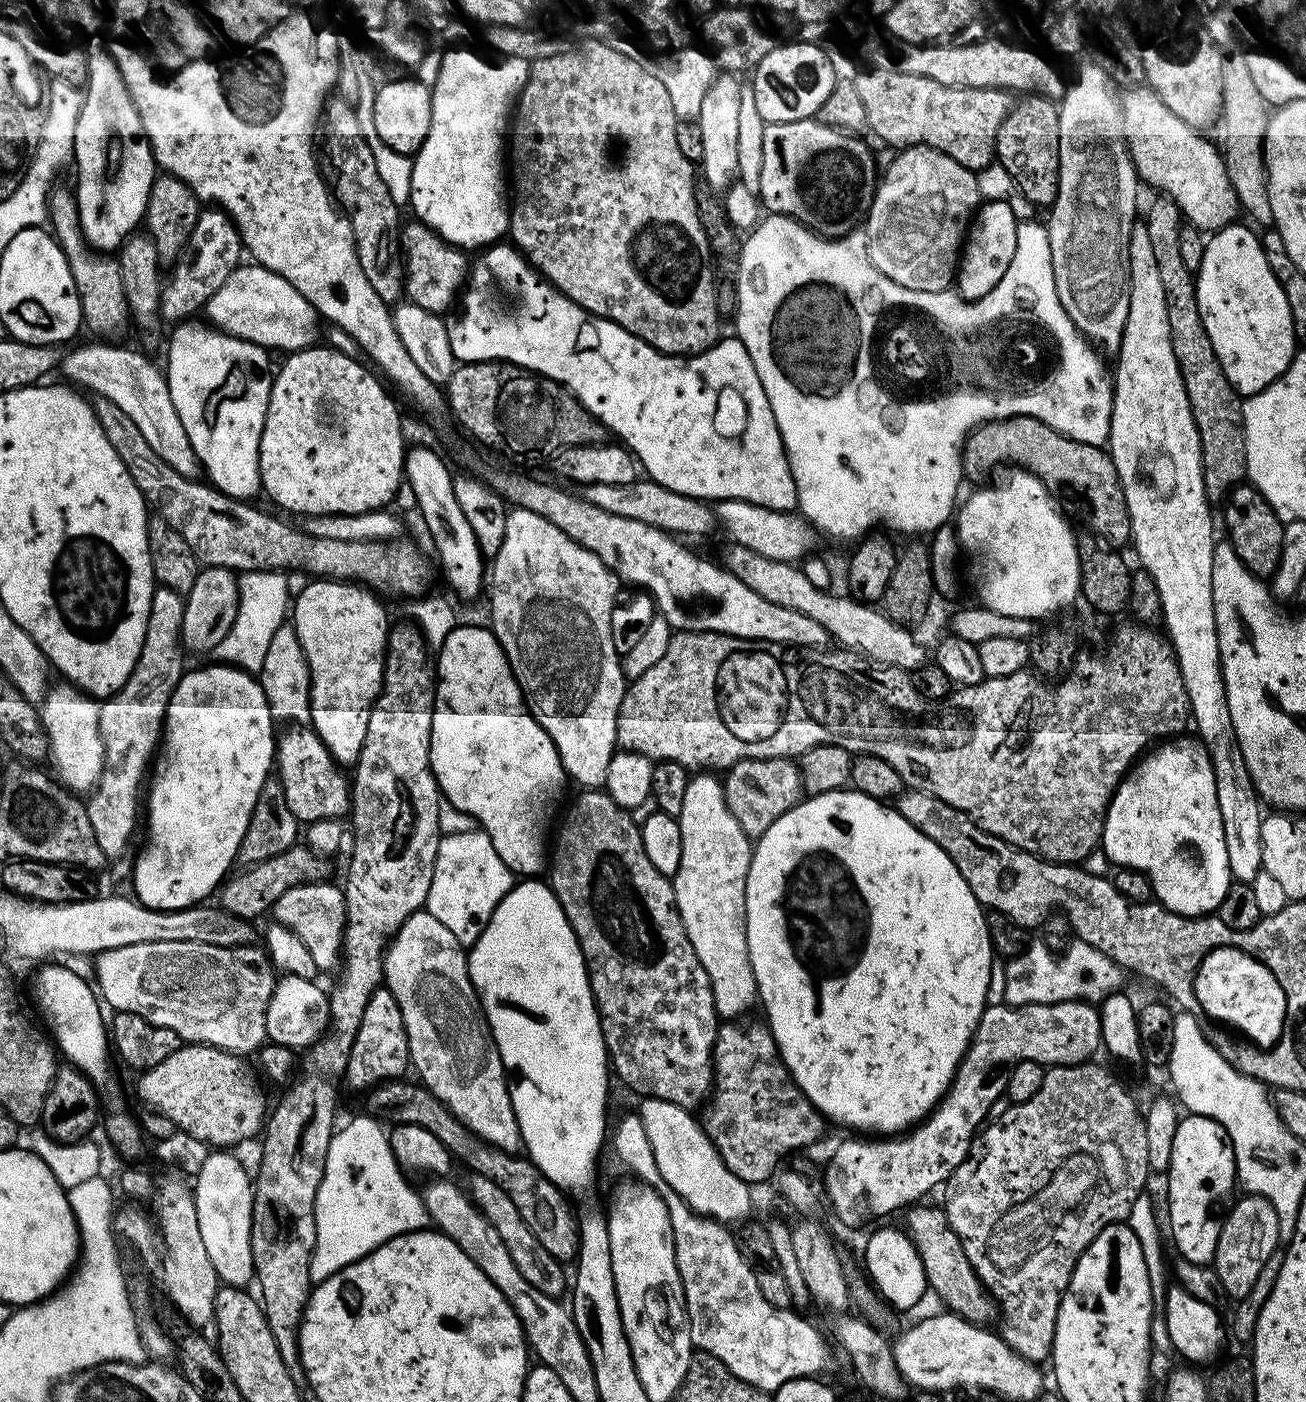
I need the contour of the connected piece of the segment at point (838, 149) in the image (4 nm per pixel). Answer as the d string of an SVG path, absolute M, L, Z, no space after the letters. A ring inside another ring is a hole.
M819 119L799 120L785 124L765 124L762 134L762 164L758 177L758 199L765 209L777 212L780 218L793 216L805 229L825 238L843 238L853 231L856 220L863 221L876 195L878 168L872 152L856 134L849 135L820 123ZM816 164L816 176L803 180L804 171Z

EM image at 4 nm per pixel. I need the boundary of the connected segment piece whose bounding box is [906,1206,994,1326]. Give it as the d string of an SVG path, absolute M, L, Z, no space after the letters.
M912 1206L907 1209L908 1225L906 1231L912 1239L912 1244L918 1250L922 1258L924 1273L928 1279L928 1288L940 1295L943 1307L947 1311L961 1316L964 1320L970 1320L973 1324L987 1325L988 1319L994 1316L994 1301L988 1295L984 1284L978 1278L976 1271L970 1266L966 1254L962 1250L962 1242L958 1234L948 1221L948 1215L943 1207L920 1208L924 1206Z

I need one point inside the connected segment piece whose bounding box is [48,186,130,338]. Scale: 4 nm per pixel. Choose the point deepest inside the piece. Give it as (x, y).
(97, 276)

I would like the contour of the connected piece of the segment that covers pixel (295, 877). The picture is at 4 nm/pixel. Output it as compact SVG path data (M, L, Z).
M293 846L270 858L261 864L254 864L240 870L236 877L223 881L219 889L219 907L229 917L239 918L243 921L255 921L255 916L260 916L264 911L271 909L286 894L286 890L294 890L300 884L319 884L327 881L332 872L329 862L321 853L315 852L308 846Z

